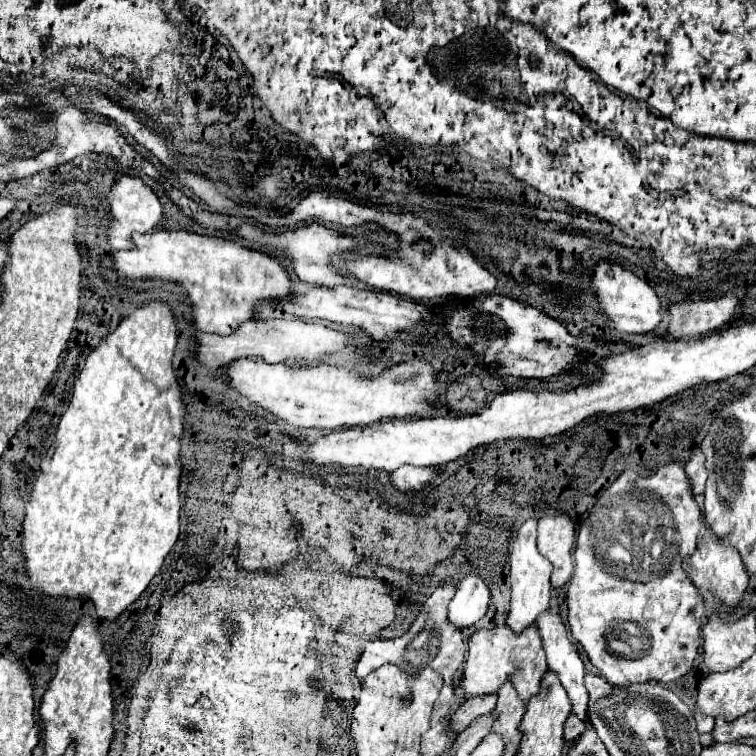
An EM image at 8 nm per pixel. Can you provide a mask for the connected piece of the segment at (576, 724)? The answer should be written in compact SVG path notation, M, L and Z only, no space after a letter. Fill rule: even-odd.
M568 716L566 724L564 724L564 742L576 740L582 730L584 730L584 722L576 720L576 716Z

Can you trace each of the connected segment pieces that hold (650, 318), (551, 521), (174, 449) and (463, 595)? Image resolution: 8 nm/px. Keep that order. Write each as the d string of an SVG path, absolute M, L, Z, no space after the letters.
M602 260L594 270L592 284L596 288L596 302L606 312L606 316L614 322L616 330L620 330L622 334L650 334L662 322L660 300L654 288L646 280L624 270L622 266Z
M546 512L538 520L538 550L552 562L552 588L562 588L572 576L572 546L576 524L566 514Z
M152 302L138 310L134 310L126 320L122 320L116 330L102 338L98 348L86 358L86 364L74 384L72 400L64 416L60 418L56 436L52 446L48 448L46 456L40 464L40 474L32 486L28 504L26 504L26 518L22 524L22 556L24 556L24 568L30 578L32 590L54 596L54 598L86 598L94 604L96 614L104 620L116 620L122 612L126 612L140 594L148 588L152 578L160 572L160 566L164 564L164 558L172 550L174 542L178 540L178 516L180 516L180 496L178 496L178 484L180 484L180 436L182 436L182 416L184 416L184 400L182 392L178 388L174 370L172 370L172 356L176 348L176 320L170 312L170 308L164 302Z
M466 576L450 602L448 622L460 630L474 628L488 610L490 588L478 576Z

